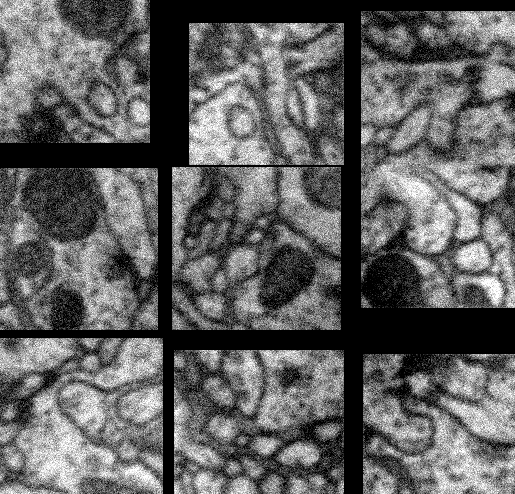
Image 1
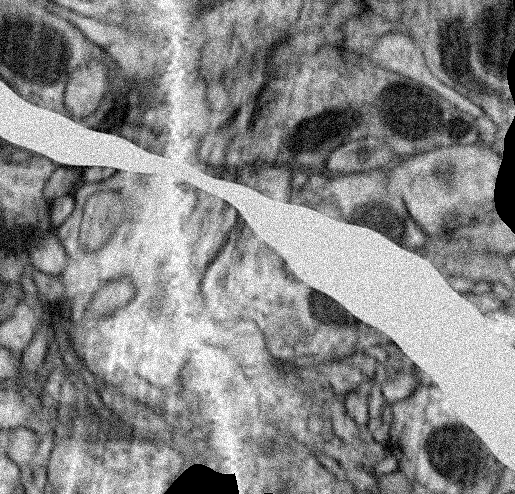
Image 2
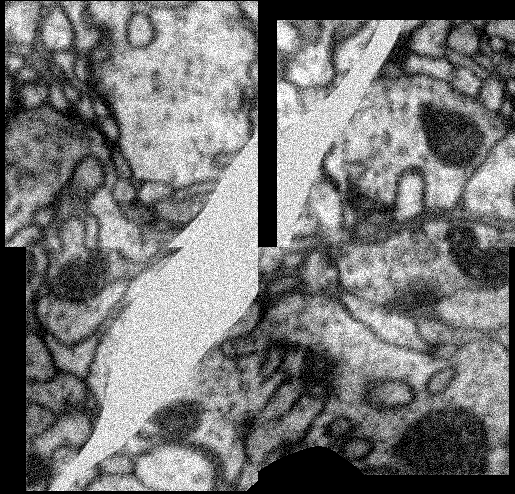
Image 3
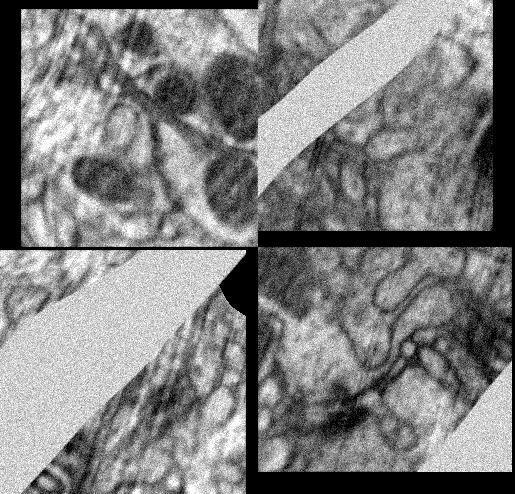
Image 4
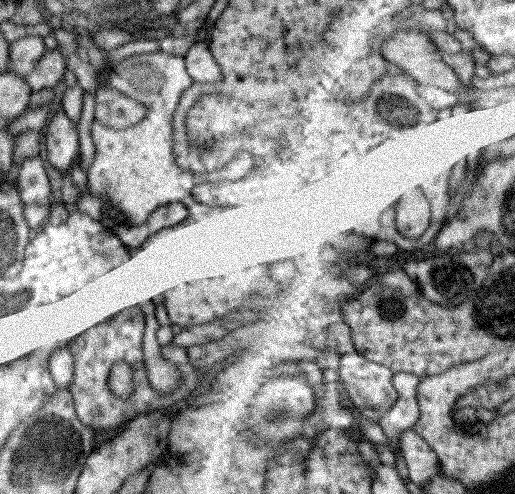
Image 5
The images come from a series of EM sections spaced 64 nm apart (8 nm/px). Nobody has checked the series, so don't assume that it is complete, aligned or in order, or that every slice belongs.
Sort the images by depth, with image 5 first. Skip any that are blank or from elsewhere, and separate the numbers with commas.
5, 4, 1, 3, 2

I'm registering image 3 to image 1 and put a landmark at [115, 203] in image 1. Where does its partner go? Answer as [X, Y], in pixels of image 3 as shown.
[487, 299]

